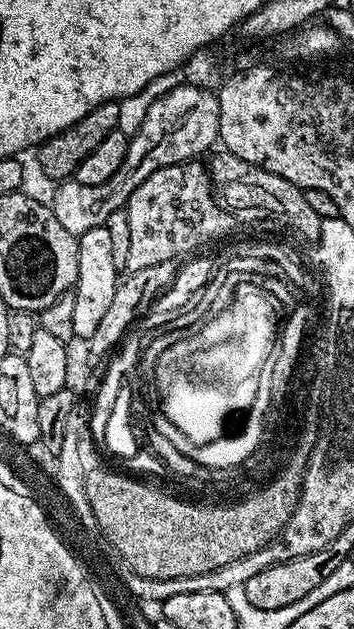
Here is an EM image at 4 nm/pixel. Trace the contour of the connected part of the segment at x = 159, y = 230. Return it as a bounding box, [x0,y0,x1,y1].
[125,162,235,272]

